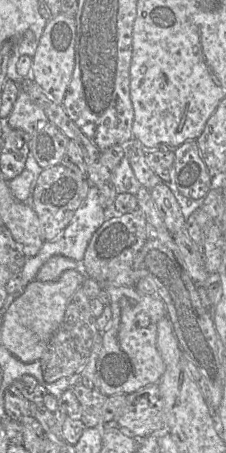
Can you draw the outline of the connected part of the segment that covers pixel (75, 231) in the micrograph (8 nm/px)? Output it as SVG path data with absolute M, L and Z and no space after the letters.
M91 185L85 200L76 210L70 224L65 228L63 233L61 233L52 241L45 242L36 256L26 260L25 265L21 271L23 280L19 291L25 290L33 280L36 280L35 278L41 267L55 255L62 255L75 261L82 261L92 236L105 221L113 217L113 214L117 213L106 211L101 206L99 190L96 186Z

